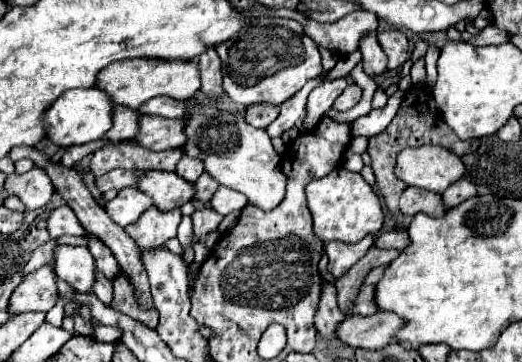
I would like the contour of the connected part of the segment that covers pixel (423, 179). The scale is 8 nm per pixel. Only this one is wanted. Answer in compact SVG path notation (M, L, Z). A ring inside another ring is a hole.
M444 146L408 148L398 154L396 176L408 186L418 186L442 194L464 174L466 166L462 158Z

